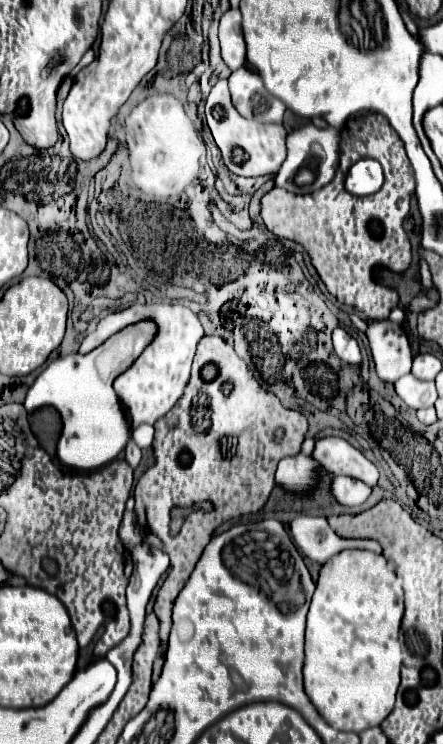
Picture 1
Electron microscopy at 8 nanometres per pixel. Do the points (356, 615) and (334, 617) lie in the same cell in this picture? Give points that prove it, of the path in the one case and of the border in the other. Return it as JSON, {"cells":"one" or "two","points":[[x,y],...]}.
{"cells":"one","points":[[339,604]]}

